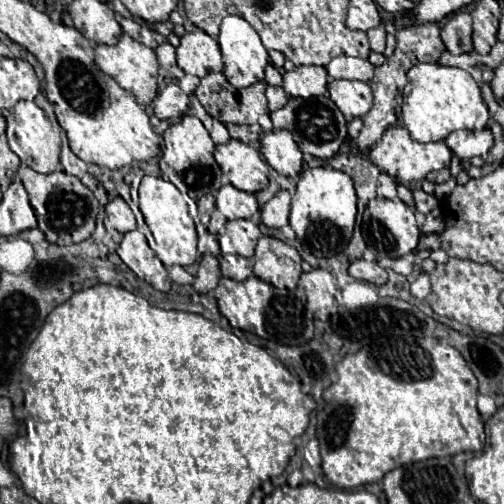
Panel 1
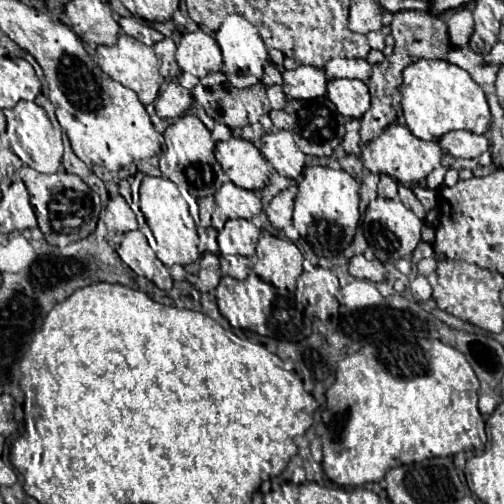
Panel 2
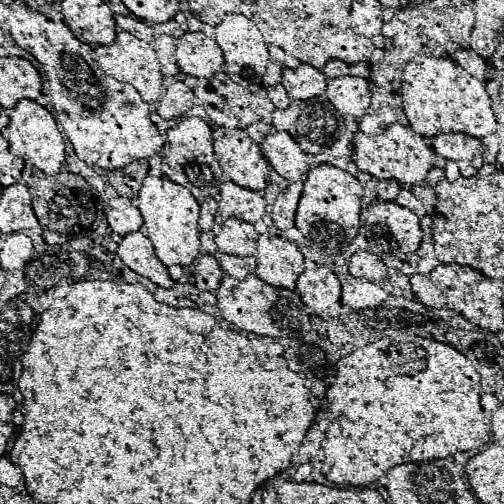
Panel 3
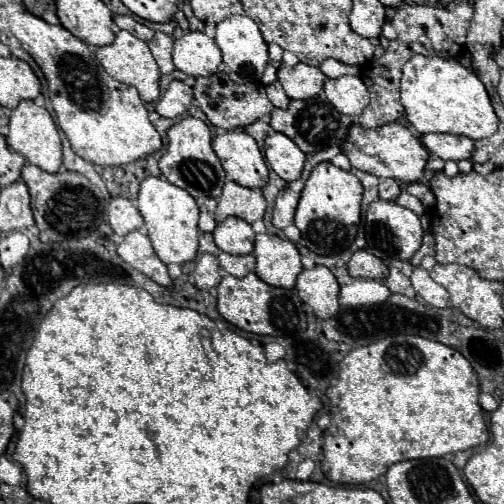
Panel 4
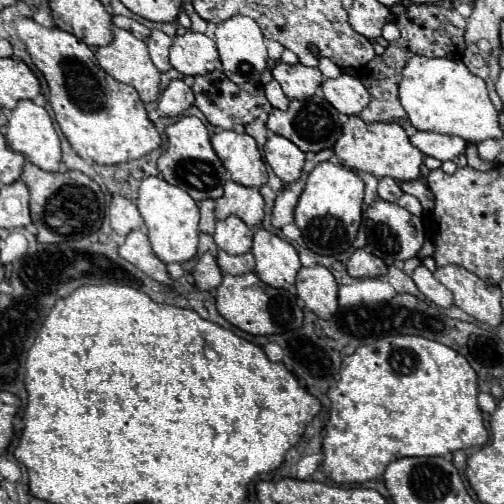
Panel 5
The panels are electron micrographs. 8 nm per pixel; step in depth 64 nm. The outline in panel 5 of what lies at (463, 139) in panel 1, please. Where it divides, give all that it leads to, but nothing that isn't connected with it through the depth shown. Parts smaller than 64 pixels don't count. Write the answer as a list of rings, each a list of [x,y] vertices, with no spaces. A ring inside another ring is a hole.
[[[416,132],[410,136],[412,144],[420,148],[426,156],[434,156],[438,160],[456,160],[460,154],[466,152],[468,142],[460,136],[448,136],[448,134],[436,134],[436,132]]]

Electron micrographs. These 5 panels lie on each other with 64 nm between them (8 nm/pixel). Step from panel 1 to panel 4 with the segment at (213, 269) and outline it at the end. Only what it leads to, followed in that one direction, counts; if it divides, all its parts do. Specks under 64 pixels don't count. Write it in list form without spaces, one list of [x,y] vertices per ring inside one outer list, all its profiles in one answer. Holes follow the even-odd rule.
[[[204,252],[196,264],[196,286],[202,290],[210,290],[218,286],[222,276],[224,276],[224,270],[220,268],[218,258],[212,256],[210,252]]]

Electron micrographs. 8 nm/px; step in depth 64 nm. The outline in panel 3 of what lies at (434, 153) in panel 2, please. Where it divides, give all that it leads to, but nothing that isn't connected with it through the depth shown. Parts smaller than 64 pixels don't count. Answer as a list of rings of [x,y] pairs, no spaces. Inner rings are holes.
[[[388,124],[388,128],[382,128],[380,132],[372,136],[362,136],[360,132],[354,134],[352,138],[354,144],[354,162],[362,172],[368,172],[376,178],[394,178],[404,186],[414,186],[420,184],[430,168],[436,164],[436,150],[432,148],[432,142],[428,138],[422,138],[414,134],[414,130],[406,124]]]

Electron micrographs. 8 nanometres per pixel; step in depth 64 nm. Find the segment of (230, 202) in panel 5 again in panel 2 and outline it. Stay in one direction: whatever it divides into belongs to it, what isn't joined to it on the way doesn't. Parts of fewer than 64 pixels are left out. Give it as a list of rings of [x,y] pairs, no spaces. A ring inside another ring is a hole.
[[[230,182],[224,184],[214,194],[214,200],[216,200],[216,206],[212,214],[211,227],[217,231],[220,231],[229,219],[252,220],[252,216],[256,216],[262,210],[262,202],[256,196],[256,192],[238,188]]]

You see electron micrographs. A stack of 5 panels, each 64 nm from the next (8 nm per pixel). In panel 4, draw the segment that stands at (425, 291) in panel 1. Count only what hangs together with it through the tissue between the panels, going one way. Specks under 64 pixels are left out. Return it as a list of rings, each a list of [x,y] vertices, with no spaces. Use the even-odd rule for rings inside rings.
[[[416,266],[414,272],[412,272],[412,276],[410,276],[410,280],[412,280],[414,290],[416,290],[428,304],[432,304],[432,306],[436,306],[436,308],[448,308],[448,304],[450,304],[450,294],[448,294],[440,284],[436,284],[426,270],[422,270],[420,266]]]

